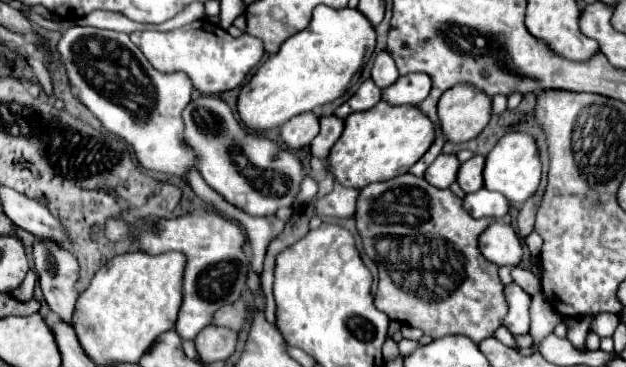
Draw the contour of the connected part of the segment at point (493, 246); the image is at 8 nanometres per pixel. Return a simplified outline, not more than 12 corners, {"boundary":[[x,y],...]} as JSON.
{"boundary":[[494,222],[480,236],[482,254],[498,266],[518,266],[514,228]]}

